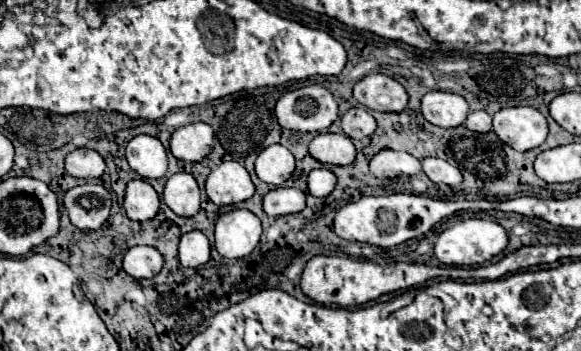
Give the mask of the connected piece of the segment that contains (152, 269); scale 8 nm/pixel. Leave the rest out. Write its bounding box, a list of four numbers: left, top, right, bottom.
[124,247,164,279]

